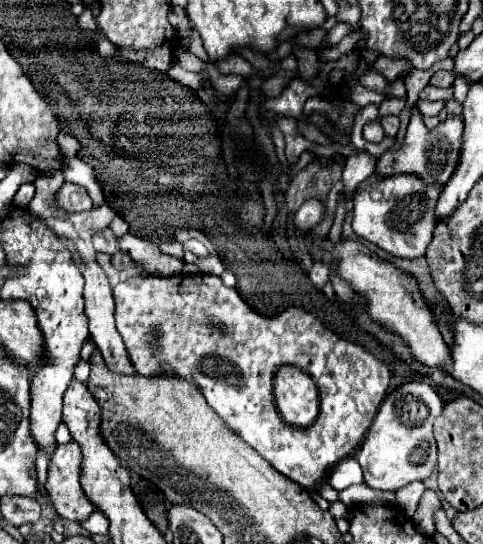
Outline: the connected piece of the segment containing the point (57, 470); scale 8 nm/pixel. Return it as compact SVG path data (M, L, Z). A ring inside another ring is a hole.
M75 441L57 445L49 461L45 491L59 517L71 521L85 521L95 511L95 505L85 497L81 489L79 471L81 471L79 445Z

